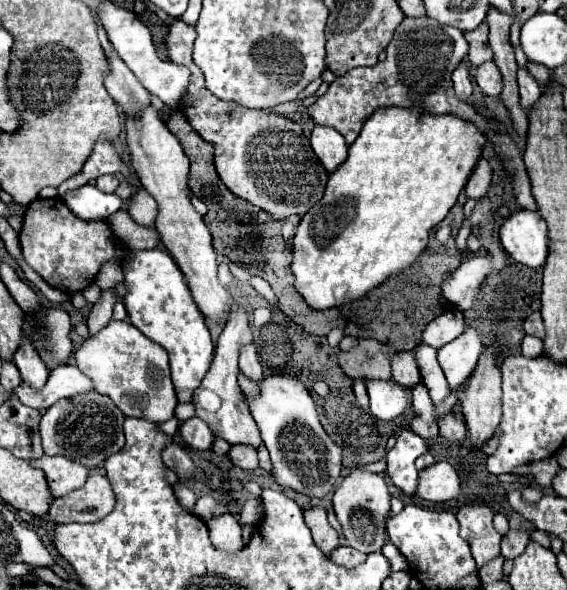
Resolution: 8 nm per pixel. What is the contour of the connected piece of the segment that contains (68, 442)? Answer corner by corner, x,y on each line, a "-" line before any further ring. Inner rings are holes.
98,392
82,394
70,400
58,400
50,406
40,420
40,436
42,448
48,456
64,456
74,462
80,462
88,468
98,468
104,464
106,458
122,450
124,446
124,414
114,406
114,402

